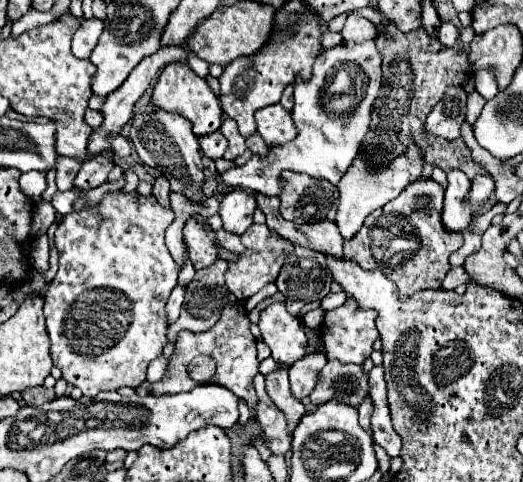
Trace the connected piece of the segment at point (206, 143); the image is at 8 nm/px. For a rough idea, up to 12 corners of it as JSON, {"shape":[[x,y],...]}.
{"shape":[[220,131],[198,137],[200,151],[220,159],[226,139]]}

